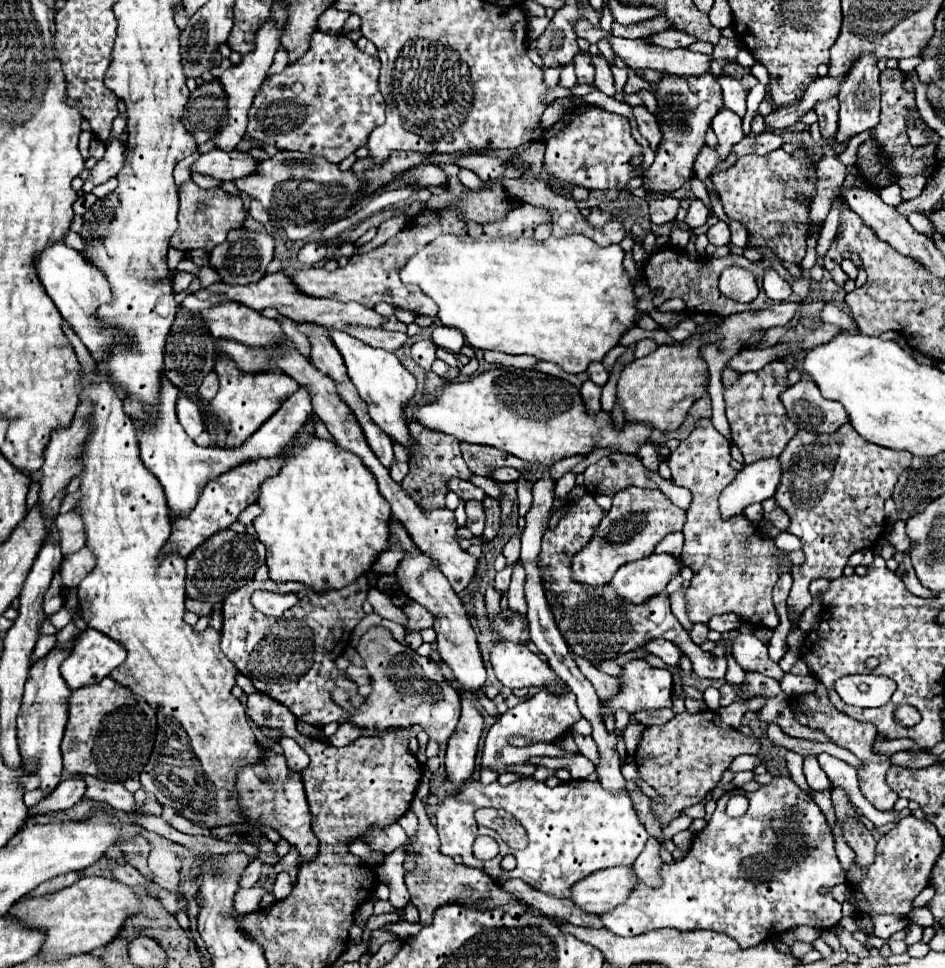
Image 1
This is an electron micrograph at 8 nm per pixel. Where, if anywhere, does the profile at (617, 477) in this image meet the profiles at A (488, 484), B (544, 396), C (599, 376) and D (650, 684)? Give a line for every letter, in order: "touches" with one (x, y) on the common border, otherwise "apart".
A: apart
B: touches (625, 452)
C: apart
D: apart

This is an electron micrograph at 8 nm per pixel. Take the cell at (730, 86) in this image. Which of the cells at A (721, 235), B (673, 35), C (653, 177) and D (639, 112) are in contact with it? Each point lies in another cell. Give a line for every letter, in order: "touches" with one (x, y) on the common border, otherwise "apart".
A: apart
B: apart
C: touches (720, 88)
D: apart

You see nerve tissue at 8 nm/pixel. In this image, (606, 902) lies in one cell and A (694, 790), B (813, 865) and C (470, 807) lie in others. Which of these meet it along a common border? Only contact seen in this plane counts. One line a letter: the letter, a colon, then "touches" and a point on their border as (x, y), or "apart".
A: apart
B: touches (621, 902)
C: touches (593, 872)

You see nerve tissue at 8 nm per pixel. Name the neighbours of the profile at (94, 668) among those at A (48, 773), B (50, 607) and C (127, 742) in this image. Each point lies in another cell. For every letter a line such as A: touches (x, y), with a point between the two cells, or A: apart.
A: touches (60, 671)
B: apart
C: touches (90, 684)

